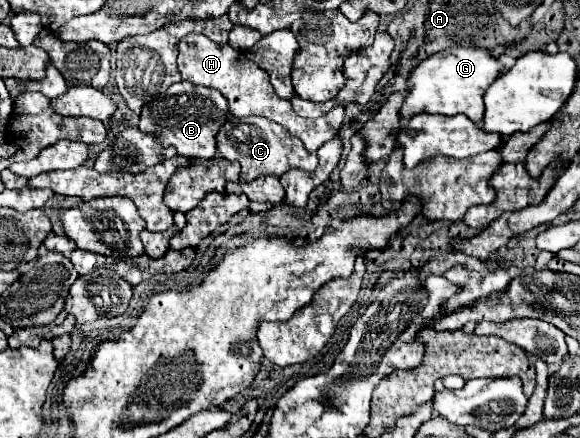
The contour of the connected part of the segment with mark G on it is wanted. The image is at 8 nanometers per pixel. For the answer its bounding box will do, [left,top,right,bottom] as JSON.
[399,48,501,124]

